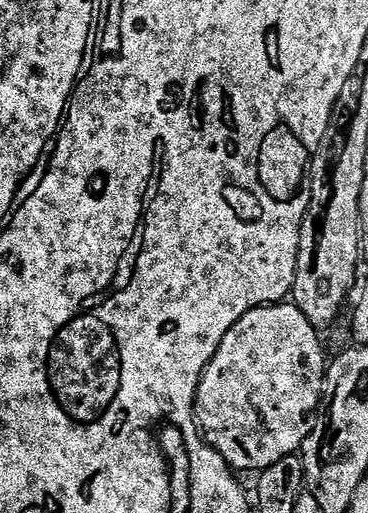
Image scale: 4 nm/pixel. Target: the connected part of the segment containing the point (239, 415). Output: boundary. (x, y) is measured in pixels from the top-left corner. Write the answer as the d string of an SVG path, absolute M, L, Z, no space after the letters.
M291 300L245 312L245 316L225 332L195 392L195 417L207 445L221 455L232 471L262 472L277 464L277 460L285 460L302 451L323 392L325 357L319 338L320 331L309 324Z

